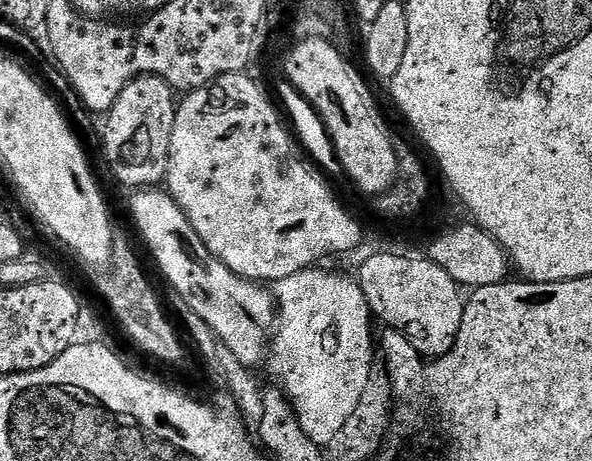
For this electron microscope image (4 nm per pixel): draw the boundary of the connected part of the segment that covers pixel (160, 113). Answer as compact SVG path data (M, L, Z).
M143 76L130 82L124 92L120 92L104 121L106 162L124 185L154 188L165 179L166 169L170 167L170 145L175 120L176 91L164 79Z

